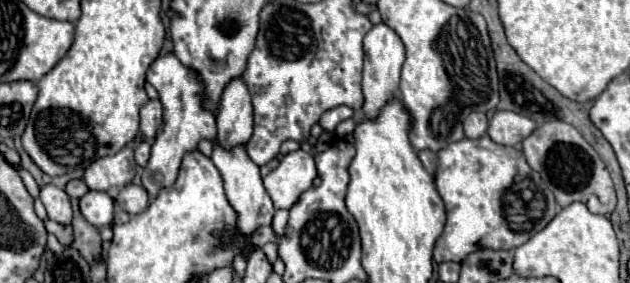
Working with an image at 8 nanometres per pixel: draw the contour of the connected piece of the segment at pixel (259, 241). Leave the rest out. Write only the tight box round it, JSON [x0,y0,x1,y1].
[251,227,281,247]

